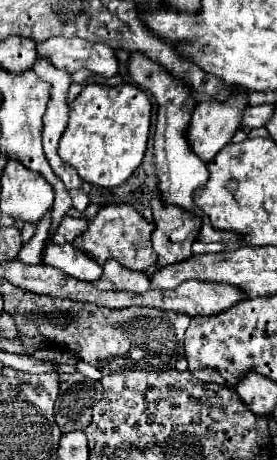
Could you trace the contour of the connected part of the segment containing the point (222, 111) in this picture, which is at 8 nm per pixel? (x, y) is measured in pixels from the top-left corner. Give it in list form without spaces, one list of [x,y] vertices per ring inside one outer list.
[[[229,100],[229,104],[197,104],[185,136],[191,150],[203,162],[211,162],[213,156],[231,142],[247,104],[247,100]]]

